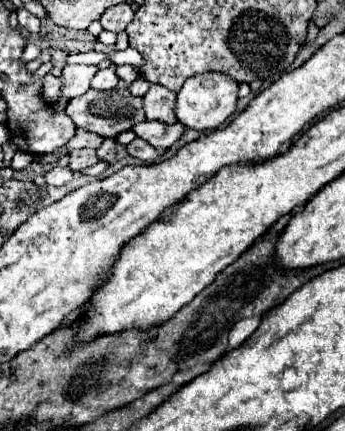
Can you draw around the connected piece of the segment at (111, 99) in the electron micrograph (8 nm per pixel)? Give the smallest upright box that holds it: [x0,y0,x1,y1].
[66,87,144,137]

